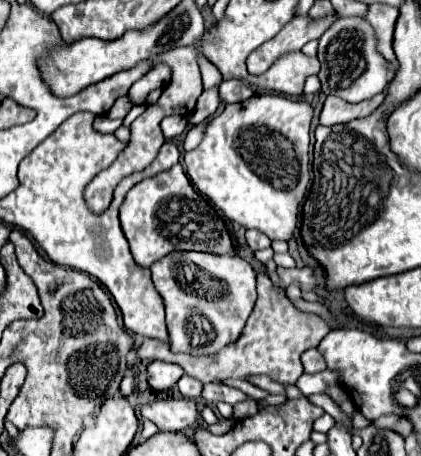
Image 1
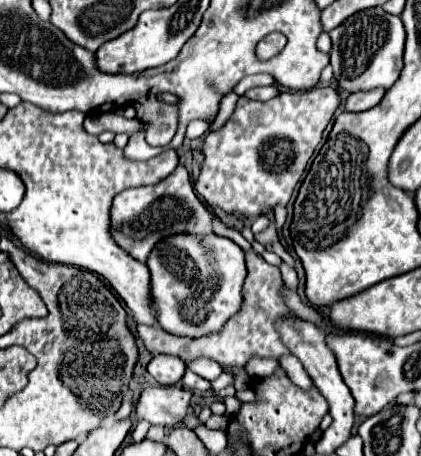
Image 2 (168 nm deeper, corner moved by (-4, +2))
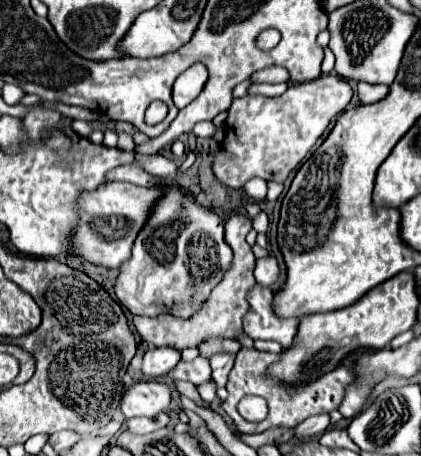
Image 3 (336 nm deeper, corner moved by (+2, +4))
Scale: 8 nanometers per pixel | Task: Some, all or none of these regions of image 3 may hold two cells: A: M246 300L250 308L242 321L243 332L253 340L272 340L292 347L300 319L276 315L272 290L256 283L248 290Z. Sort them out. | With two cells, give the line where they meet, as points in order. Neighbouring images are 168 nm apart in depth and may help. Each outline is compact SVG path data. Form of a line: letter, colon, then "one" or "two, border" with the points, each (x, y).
A: one

